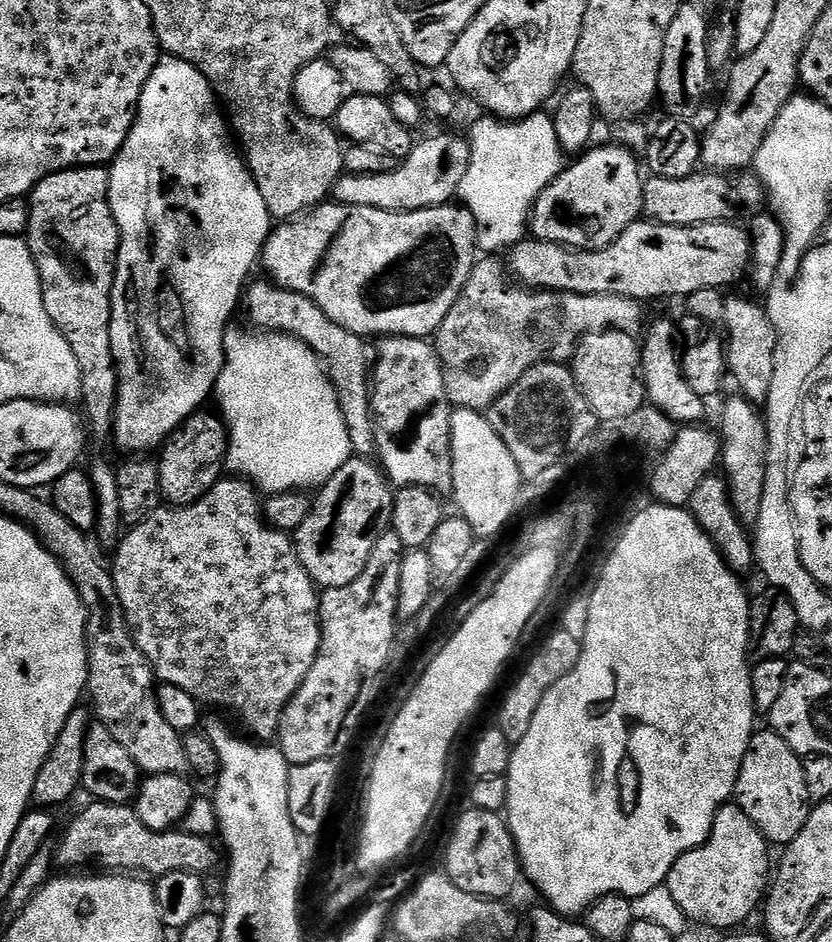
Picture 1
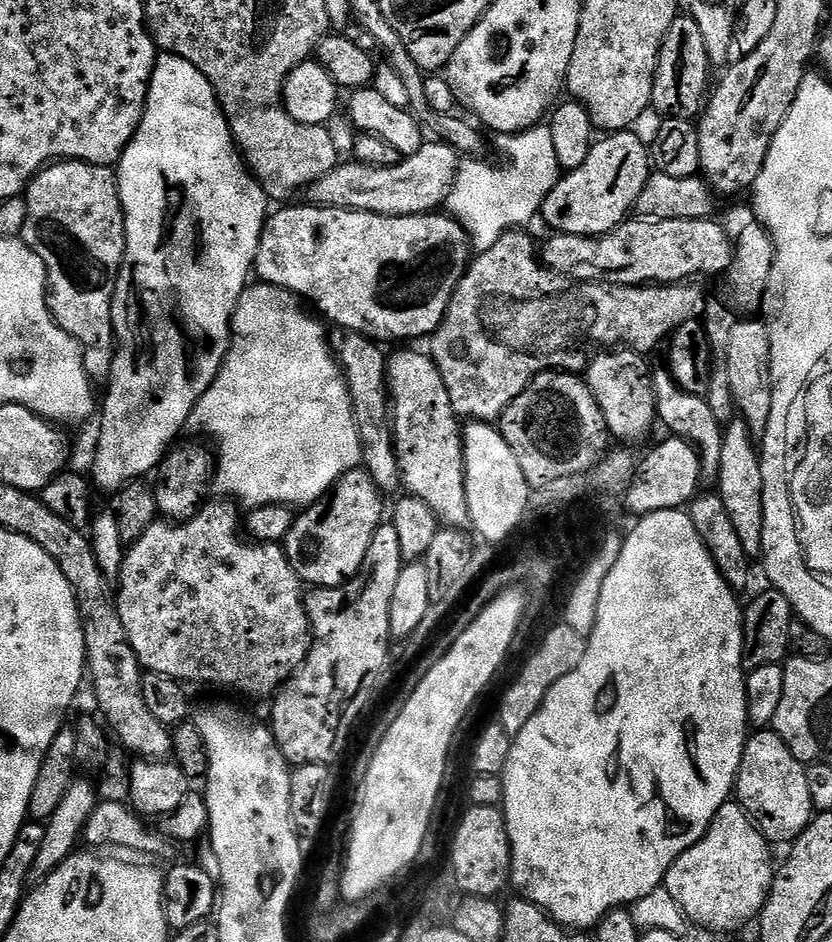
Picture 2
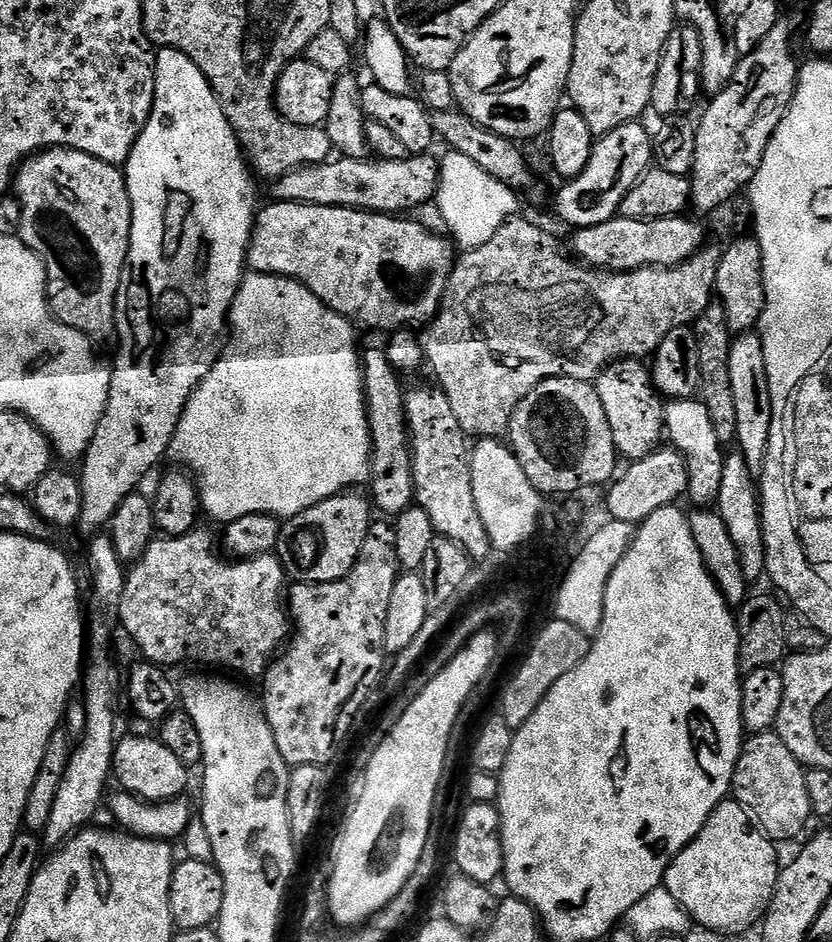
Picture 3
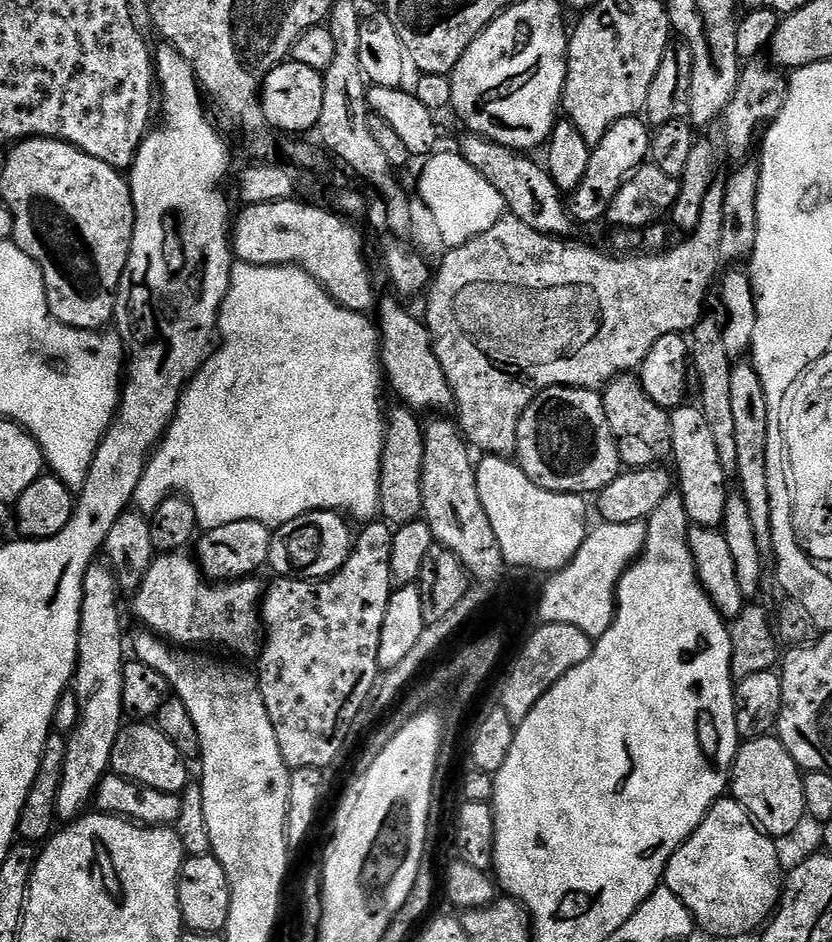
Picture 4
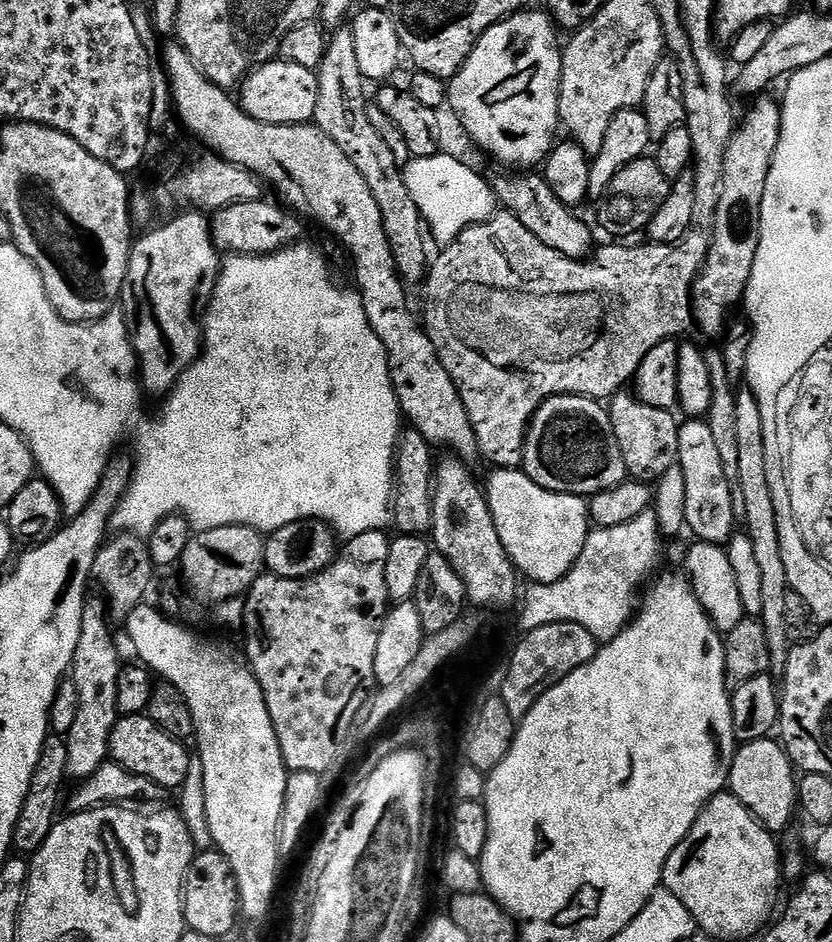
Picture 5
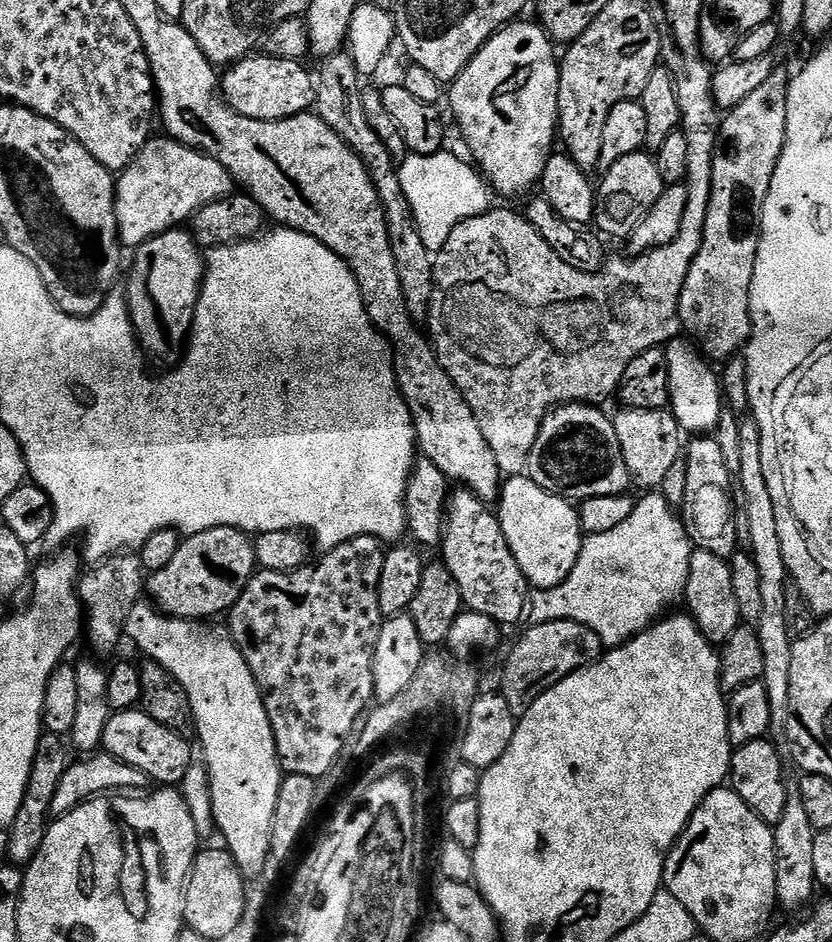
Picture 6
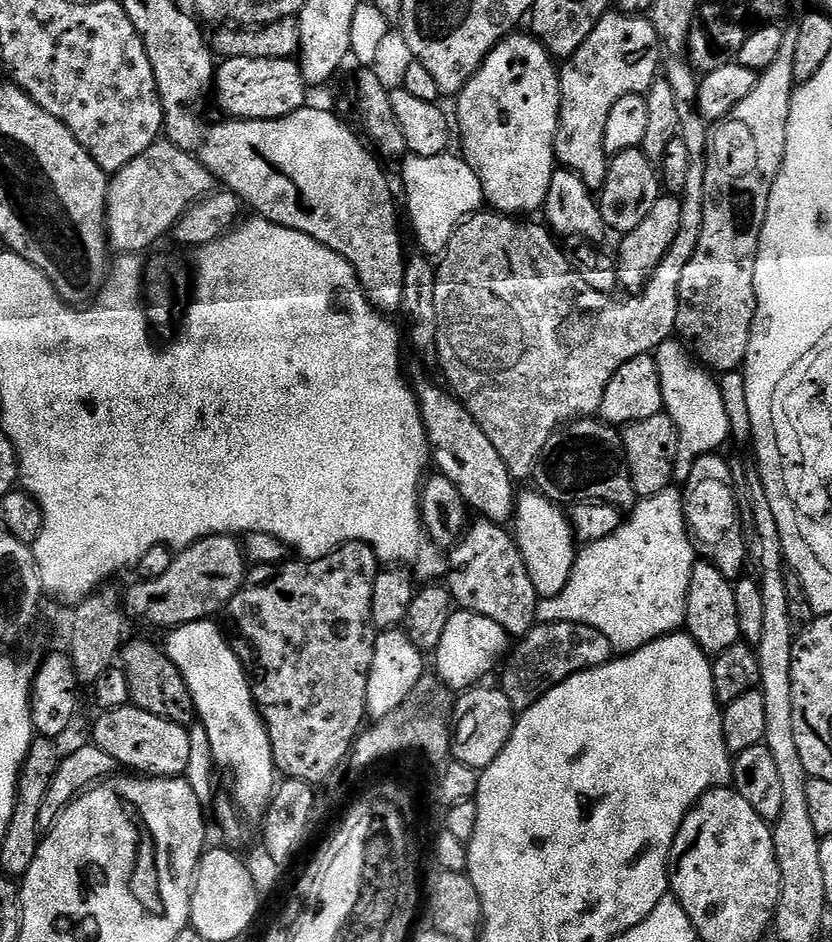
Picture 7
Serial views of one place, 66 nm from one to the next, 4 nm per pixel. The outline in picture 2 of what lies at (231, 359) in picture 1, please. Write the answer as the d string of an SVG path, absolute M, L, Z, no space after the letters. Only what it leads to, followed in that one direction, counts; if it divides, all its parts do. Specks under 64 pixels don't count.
M256 282L245 288L236 307L236 313L232 315L232 339L228 354L224 358L224 365L221 366L220 373L216 375L214 382L206 390L206 394L202 394L202 398L196 403L188 419L187 427L189 429L205 432L216 443L216 448L214 447L216 455L214 460L215 491L217 488L220 491L217 493L221 497L231 498L248 510L267 504L289 506L313 504L315 500L326 495L344 473L353 471L362 460L362 449L352 413L352 399L348 393L348 383L344 380L344 373L332 351L329 333L327 331L324 333L323 326L325 327L325 325L311 311L304 312L303 307L305 308L305 305L292 293L287 292L284 288L275 288L272 284Z

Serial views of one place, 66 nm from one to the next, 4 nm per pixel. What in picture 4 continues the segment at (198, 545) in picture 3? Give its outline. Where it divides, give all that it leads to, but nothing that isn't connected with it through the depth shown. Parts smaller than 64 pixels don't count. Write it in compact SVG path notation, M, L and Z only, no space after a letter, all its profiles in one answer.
M183 551L157 555L150 570L142 578L132 600L132 612L141 620L147 631L165 639L173 646L192 650L195 644L213 644L216 648L229 648L240 656L259 657L262 647L262 584L256 578L231 582L209 582L202 575L199 564Z

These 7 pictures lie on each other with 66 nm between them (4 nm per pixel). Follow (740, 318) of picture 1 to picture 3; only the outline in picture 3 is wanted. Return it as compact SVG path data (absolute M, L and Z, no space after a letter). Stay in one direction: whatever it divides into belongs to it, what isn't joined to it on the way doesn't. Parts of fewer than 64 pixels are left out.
M748 331L744 335L737 335L731 341L729 352L730 391L734 394L735 421L737 434L735 447L743 456L746 466L753 474L762 470L766 459L766 448L769 445L770 428L772 422L772 408L770 390L770 373L766 349L762 346L759 335L755 331Z

